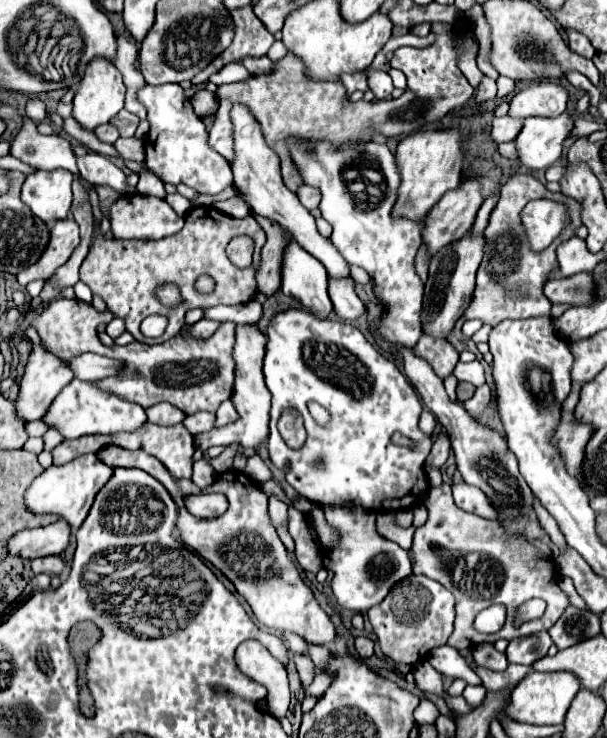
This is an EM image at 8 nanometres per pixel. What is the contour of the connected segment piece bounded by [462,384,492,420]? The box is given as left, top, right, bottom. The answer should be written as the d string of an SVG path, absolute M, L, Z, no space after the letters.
M482 384L482 386L476 388L476 394L474 394L470 400L462 402L462 406L470 412L472 418L480 420L480 418L482 418L482 412L486 410L486 404L490 402L490 398L492 398L492 394L490 394L488 384Z

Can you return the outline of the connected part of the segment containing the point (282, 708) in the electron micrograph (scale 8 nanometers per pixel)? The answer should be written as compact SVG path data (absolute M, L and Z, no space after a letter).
M246 640L236 650L236 664L246 676L268 688L270 712L280 718L290 706L290 688L284 666L256 640Z

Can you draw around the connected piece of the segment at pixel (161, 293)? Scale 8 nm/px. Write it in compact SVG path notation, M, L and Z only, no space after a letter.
M160 284L156 288L156 298L160 300L160 304L168 306L168 308L176 308L182 302L180 290L176 288L176 284Z

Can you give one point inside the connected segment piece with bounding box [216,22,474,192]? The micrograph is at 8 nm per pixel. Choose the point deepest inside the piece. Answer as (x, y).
(286, 102)

